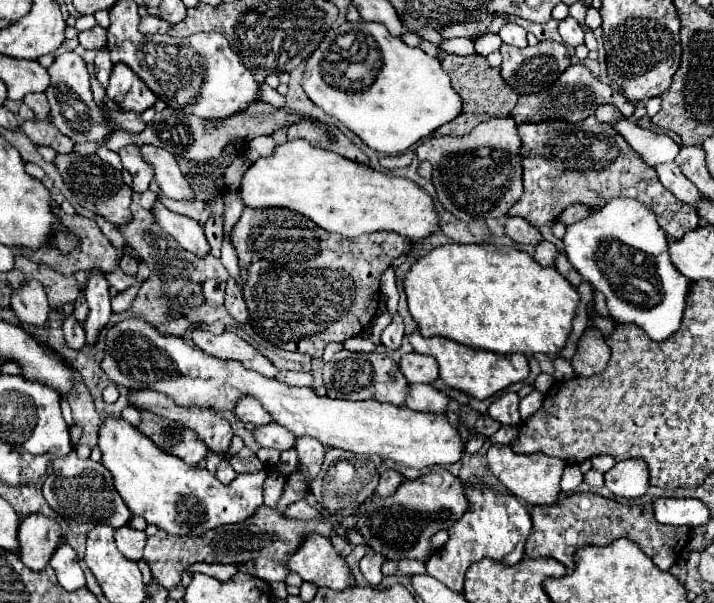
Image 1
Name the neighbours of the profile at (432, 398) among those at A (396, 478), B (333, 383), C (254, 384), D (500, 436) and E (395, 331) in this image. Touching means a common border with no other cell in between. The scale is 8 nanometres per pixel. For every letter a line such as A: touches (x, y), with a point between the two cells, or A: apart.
A: apart
B: touches (406, 394)
C: touches (423, 410)
D: apart
E: apart

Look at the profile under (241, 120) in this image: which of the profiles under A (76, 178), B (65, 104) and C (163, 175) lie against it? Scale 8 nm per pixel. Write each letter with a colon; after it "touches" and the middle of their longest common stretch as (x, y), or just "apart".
A: touches (83, 154)
B: touches (94, 141)
C: touches (160, 148)

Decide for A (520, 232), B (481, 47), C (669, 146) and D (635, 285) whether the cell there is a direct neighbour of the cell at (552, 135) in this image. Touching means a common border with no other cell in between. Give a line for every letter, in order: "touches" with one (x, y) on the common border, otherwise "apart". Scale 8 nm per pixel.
A: touches (524, 219)
B: apart
C: touches (632, 147)
D: touches (644, 204)

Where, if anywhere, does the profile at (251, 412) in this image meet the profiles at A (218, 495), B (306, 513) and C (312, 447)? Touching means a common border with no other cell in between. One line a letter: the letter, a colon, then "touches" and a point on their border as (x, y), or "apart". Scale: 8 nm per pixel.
A: apart
B: apart
C: apart

